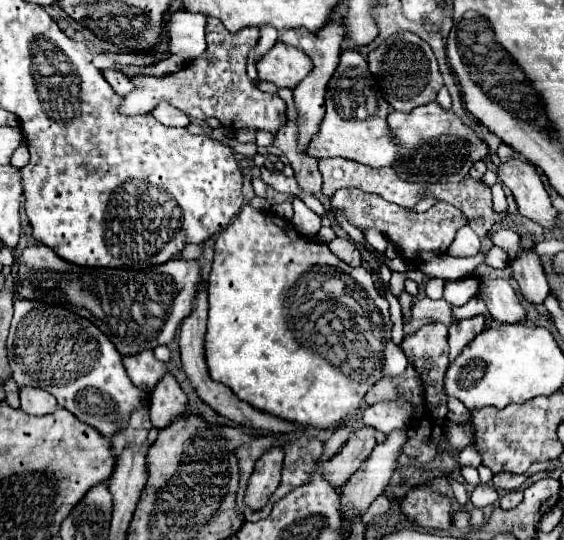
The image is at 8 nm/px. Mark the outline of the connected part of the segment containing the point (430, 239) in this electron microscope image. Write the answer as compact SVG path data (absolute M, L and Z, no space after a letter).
M357 188L337 190L337 194L331 200L331 208L333 210L341 208L345 212L347 220L357 228L375 228L375 230L383 232L399 248L399 254L409 262L415 262L419 252L423 252L423 250L429 250L435 254L447 254L447 248L451 246L457 230L467 224L463 214L459 210L455 210L453 206L447 206L445 202L443 204L437 202L427 212L417 214L413 210L385 202L385 200L377 198L377 194L365 194L363 190L357 190Z

